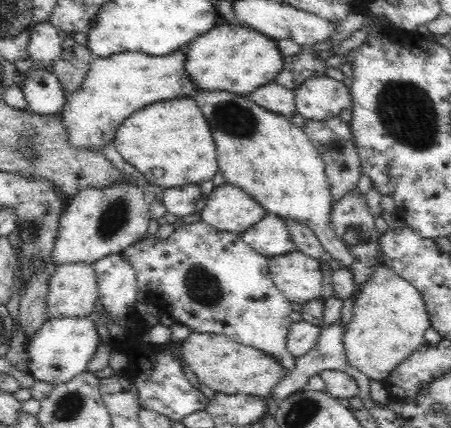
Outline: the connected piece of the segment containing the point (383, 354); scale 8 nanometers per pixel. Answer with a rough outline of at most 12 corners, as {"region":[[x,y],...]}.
{"region":[[382,264],[344,325],[344,357],[383,383],[424,342],[422,295]]}

